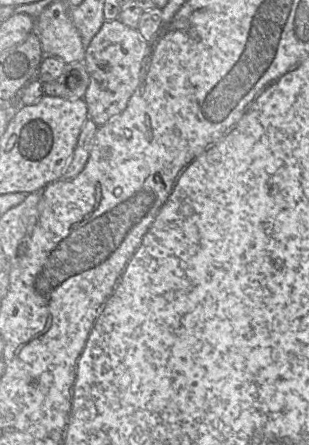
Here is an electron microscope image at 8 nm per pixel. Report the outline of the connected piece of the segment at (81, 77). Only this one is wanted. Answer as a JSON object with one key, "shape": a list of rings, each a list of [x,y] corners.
{"shape":[[[84,62],[66,63],[61,76],[53,81],[43,83],[47,96],[66,99],[82,99],[90,83],[90,76]]]}

